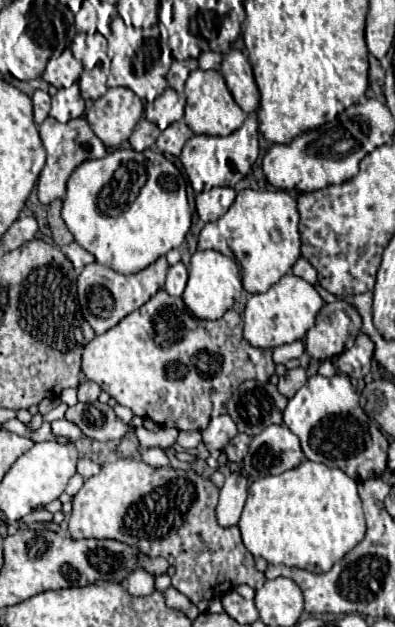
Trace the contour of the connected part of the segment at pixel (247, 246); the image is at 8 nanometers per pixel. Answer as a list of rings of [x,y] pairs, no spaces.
[[[242,189],[230,209],[214,223],[206,223],[198,235],[198,249],[212,249],[218,253],[232,253],[242,269],[242,285],[248,293],[266,293],[280,277],[292,271],[292,265],[300,259],[300,233],[298,233],[298,209],[296,199],[286,191],[254,191]]]

